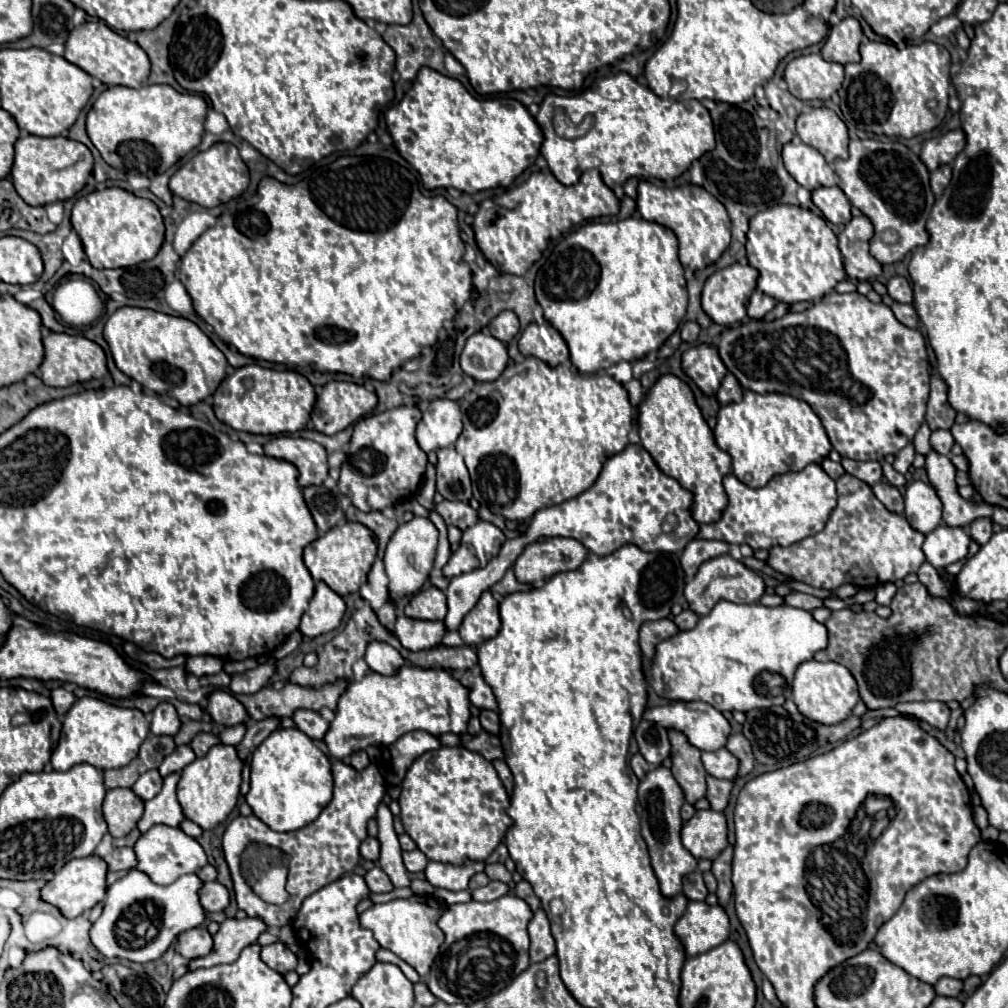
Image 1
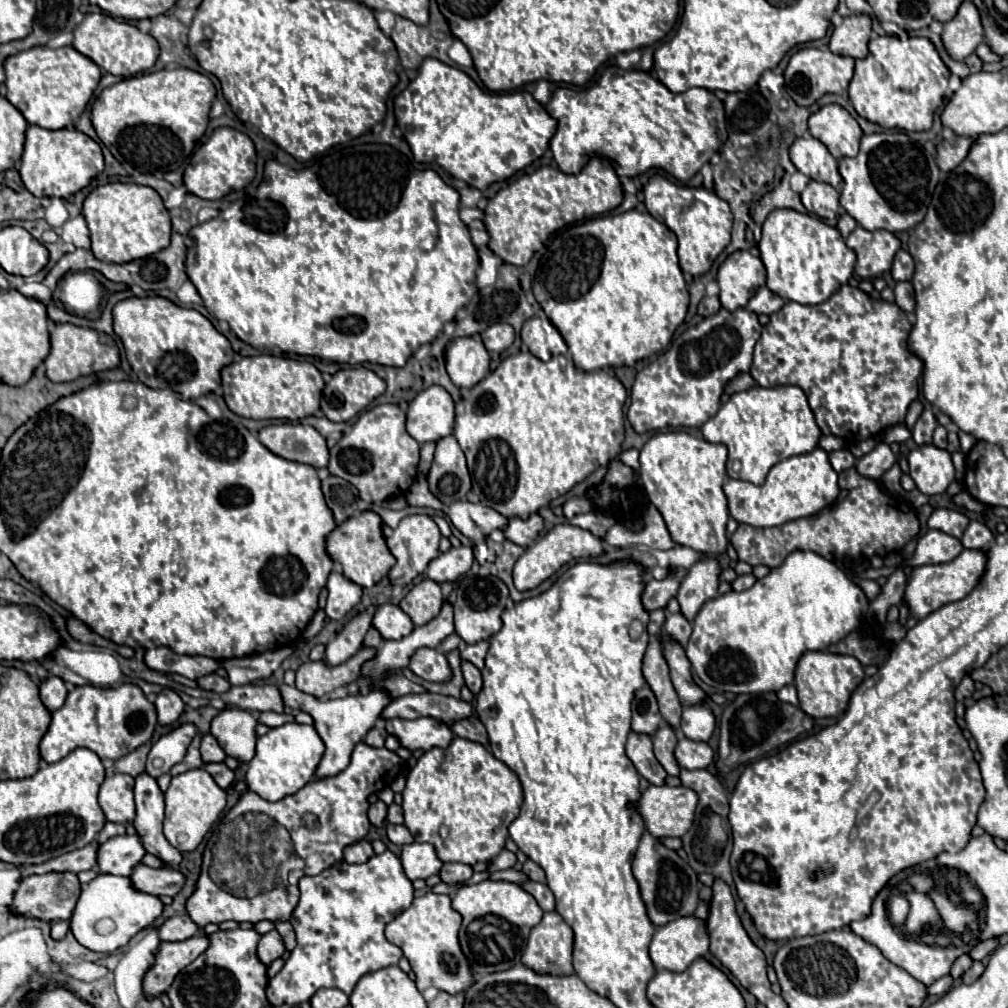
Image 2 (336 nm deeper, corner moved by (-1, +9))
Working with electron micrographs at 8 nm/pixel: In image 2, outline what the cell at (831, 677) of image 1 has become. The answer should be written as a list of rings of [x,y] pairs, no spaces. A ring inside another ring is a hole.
[[[806,651],[796,667],[794,685],[798,689],[800,707],[806,715],[818,717],[838,717],[846,711],[850,695],[864,681],[864,667],[858,659],[848,655],[834,655],[828,651]]]

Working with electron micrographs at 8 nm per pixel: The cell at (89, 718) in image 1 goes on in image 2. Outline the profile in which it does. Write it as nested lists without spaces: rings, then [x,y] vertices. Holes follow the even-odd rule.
[[[130,683],[118,687],[94,687],[82,685],[68,693],[62,709],[52,713],[52,723],[48,733],[40,741],[40,755],[46,763],[56,763],[64,759],[70,751],[86,747],[94,751],[100,759],[120,759],[136,747],[148,743],[156,729],[154,705],[144,697],[142,689]]]

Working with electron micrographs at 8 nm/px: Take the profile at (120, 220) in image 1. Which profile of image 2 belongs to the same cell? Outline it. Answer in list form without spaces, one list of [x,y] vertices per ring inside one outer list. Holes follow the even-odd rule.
[[[136,183],[100,185],[84,199],[82,215],[86,217],[90,229],[92,251],[100,261],[128,263],[158,253],[170,245],[170,215],[152,187]]]

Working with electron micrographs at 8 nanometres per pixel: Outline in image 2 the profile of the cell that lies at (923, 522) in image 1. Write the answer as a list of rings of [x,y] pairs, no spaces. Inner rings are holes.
[[[920,445],[908,455],[910,477],[924,495],[944,493],[954,481],[954,465],[950,453],[934,445]]]

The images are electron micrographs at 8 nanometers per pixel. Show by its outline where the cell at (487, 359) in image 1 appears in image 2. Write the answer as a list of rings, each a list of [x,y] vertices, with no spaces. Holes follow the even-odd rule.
[[[476,337],[452,339],[446,347],[446,371],[456,387],[474,387],[490,371],[490,353]]]

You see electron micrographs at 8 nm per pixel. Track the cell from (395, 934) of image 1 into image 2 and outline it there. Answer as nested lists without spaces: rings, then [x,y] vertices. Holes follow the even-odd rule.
[[[426,893],[422,897],[416,897],[408,909],[398,913],[386,925],[386,939],[398,945],[404,957],[410,961],[412,971],[416,973],[416,985],[420,991],[428,987],[436,987],[454,995],[464,991],[470,985],[472,981],[470,967],[466,965],[466,957],[462,957],[462,951],[458,945],[460,923],[462,923],[462,917],[458,911],[450,907],[450,897]]]

